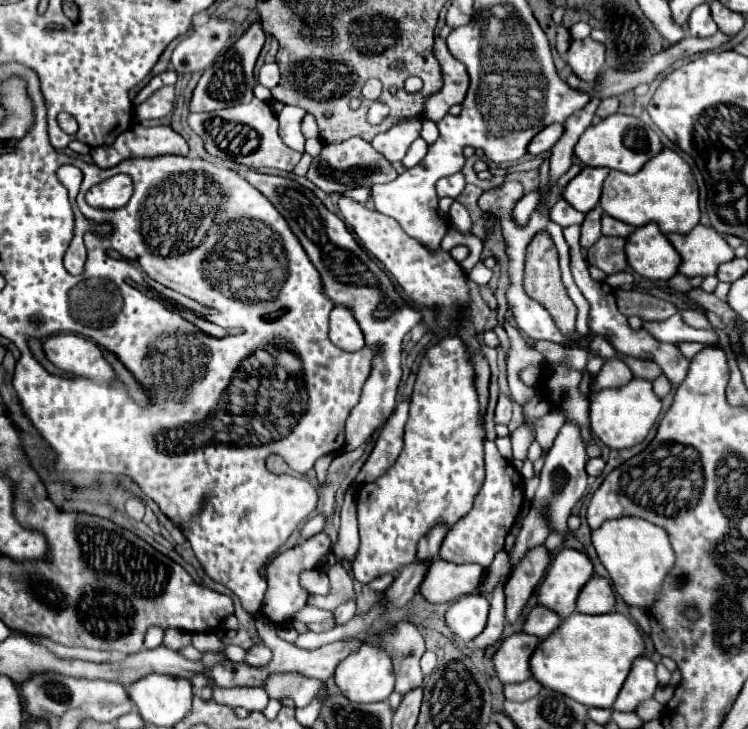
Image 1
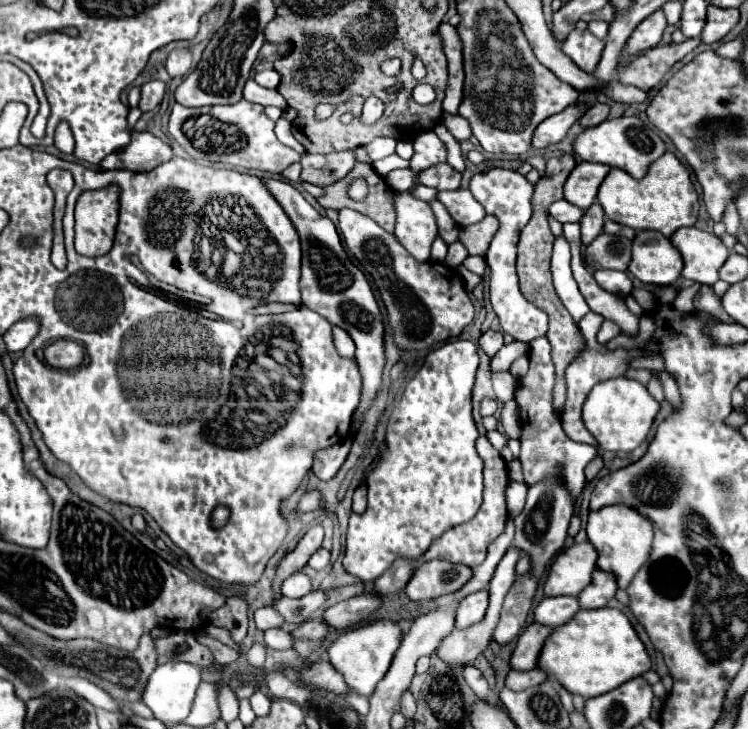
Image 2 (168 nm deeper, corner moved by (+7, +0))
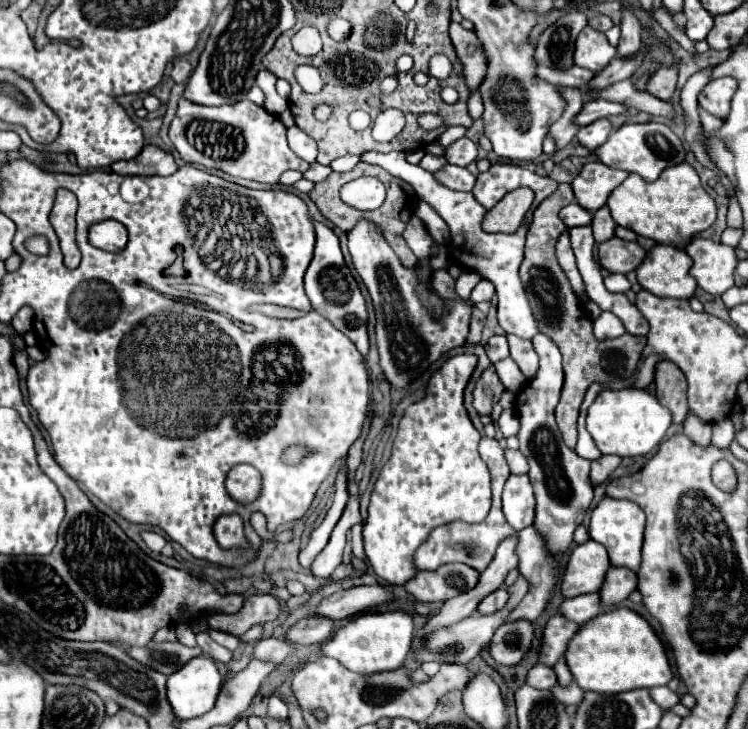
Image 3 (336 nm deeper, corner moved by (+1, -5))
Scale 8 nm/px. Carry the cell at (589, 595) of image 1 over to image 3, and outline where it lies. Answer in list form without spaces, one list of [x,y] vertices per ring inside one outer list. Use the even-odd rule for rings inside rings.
[[[611,567],[607,571],[605,583],[601,587],[601,601],[605,605],[615,605],[621,603],[623,599],[629,597],[629,593],[637,587],[637,575],[629,571],[627,567]]]

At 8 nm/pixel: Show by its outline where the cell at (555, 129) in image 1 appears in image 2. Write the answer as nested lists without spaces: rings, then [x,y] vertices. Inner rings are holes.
[[[569,106],[565,108],[563,112],[543,120],[535,134],[533,134],[533,148],[545,148],[545,146],[551,146],[551,144],[557,144],[565,138],[567,130],[571,128],[571,124],[581,116],[583,112],[577,108],[577,106]]]

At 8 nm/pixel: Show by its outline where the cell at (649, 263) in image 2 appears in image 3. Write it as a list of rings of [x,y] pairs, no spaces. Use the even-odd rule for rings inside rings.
[[[655,245],[637,267],[637,281],[645,291],[657,297],[691,299],[697,283],[689,275],[689,269],[691,259],[683,249]]]

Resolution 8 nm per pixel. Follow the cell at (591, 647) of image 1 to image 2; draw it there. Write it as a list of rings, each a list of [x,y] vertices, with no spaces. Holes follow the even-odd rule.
[[[597,608],[579,610],[575,618],[551,632],[539,654],[539,668],[573,696],[579,694],[589,700],[615,690],[629,678],[641,676],[651,668],[651,660],[629,618],[621,610]]]

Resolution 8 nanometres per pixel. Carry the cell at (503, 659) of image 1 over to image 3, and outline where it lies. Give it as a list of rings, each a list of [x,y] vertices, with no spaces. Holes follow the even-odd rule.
[[[557,613],[549,619],[545,631],[543,631],[543,643],[539,651],[539,661],[553,667],[557,659],[567,651],[567,643],[571,637],[579,631],[579,625],[571,619],[565,619],[565,615]]]

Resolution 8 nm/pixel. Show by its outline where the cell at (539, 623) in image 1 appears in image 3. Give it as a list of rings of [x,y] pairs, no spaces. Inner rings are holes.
[[[587,593],[587,595],[573,597],[573,599],[565,599],[561,605],[561,613],[579,625],[597,617],[601,609],[603,609],[603,603],[601,603],[599,593]]]

